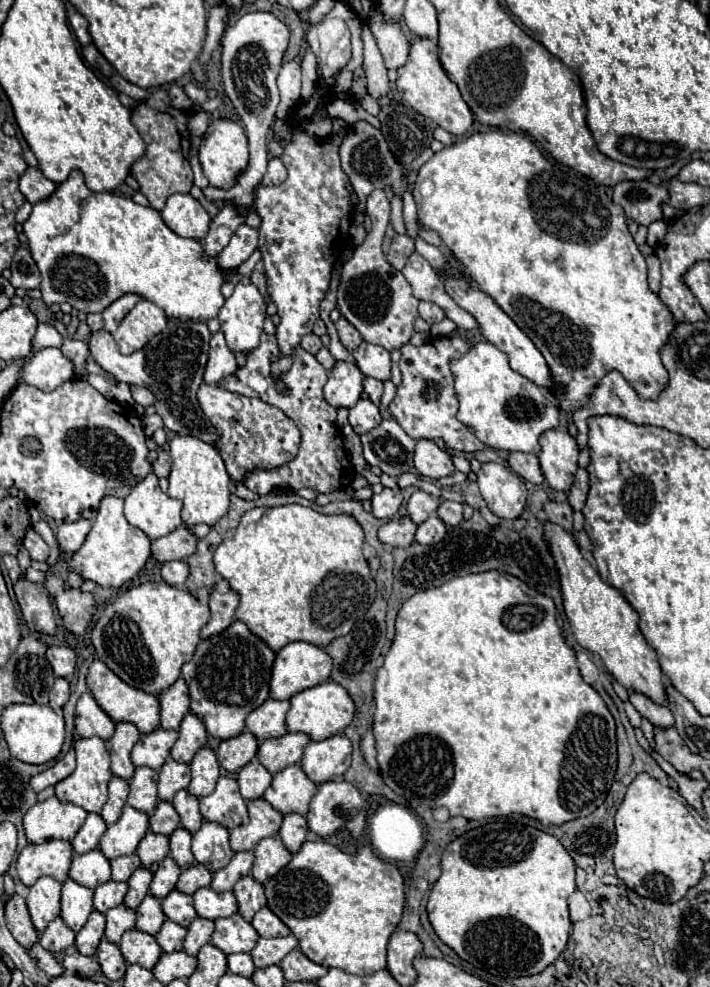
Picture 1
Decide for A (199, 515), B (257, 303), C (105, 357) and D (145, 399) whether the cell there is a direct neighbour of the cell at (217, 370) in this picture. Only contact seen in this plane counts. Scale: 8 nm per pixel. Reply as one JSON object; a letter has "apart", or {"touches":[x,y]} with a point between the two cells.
{"A":"apart","B":{"touches":[226,342]},"C":{"touches":[208,357]},"D":"apart"}

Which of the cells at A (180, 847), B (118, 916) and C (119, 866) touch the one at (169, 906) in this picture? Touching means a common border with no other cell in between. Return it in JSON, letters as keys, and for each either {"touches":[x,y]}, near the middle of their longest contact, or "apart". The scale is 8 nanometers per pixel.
{"A":"apart","B":"apart","C":"apart"}

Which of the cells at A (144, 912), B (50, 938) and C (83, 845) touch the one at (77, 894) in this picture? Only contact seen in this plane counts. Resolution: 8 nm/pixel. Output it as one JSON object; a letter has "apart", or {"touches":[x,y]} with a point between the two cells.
{"A":"apart","B":{"touches":[66,924]},"C":"apart"}

